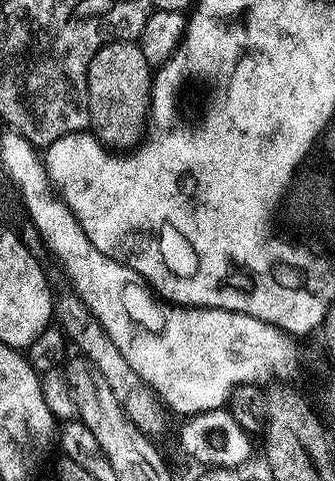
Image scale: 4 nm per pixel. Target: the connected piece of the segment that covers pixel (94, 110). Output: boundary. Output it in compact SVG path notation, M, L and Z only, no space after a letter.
M112 41L104 45L89 64L88 128L93 136L102 145L117 151L140 146L147 133L145 120L149 117L153 85L155 89L154 70L137 41Z

